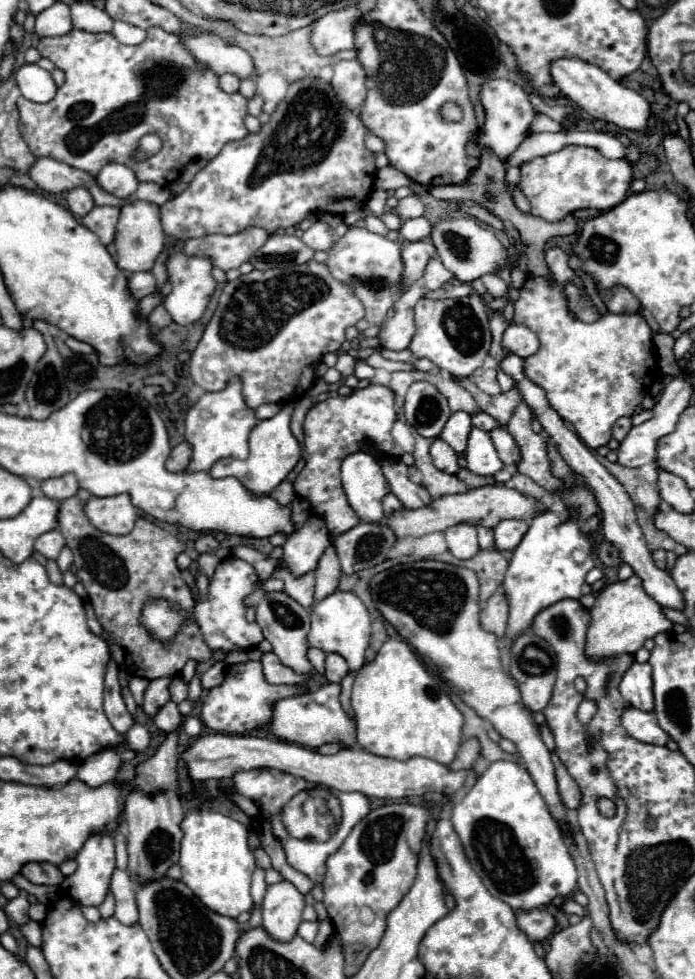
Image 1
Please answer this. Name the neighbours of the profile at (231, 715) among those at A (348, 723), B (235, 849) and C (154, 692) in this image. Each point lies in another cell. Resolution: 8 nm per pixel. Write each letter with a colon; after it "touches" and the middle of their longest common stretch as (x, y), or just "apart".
A: touches (279, 700)
B: apart
C: apart

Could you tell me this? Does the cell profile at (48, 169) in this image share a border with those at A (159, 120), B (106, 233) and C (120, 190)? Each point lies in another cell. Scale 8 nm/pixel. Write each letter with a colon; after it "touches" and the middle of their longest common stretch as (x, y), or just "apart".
A: touches (67, 164)
B: touches (108, 205)
C: touches (110, 192)

